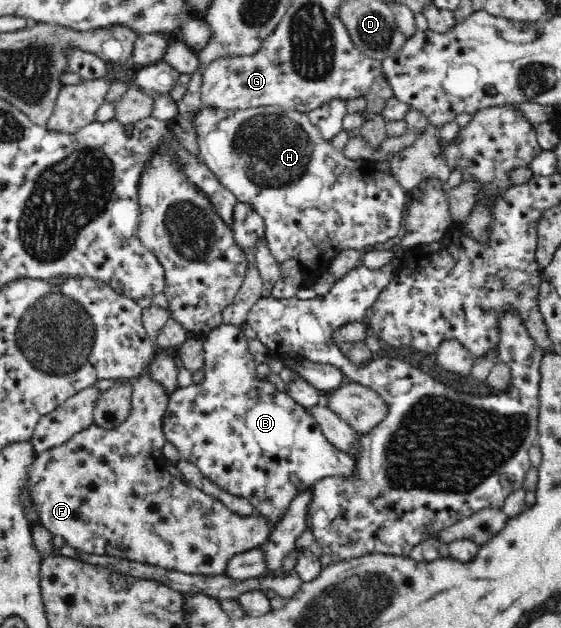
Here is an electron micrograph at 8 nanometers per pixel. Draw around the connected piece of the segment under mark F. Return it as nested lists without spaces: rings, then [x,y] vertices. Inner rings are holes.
[[[148,373],[130,382],[132,385],[132,404],[127,418],[119,426],[107,431],[93,424],[75,434],[65,444],[36,455],[28,472],[28,487],[40,522],[52,536],[59,535],[63,537],[65,544],[79,552],[127,559],[162,569],[181,571],[185,574],[225,575],[228,562],[233,556],[253,548],[261,547],[269,539],[272,530],[267,525],[265,517],[257,514],[253,514],[250,517],[241,517],[241,515],[229,511],[221,501],[209,497],[209,495],[203,493],[197,487],[193,487],[188,482],[180,483],[176,481],[168,472],[165,472],[165,460],[162,455],[162,448],[165,446],[167,439],[163,430],[163,417],[170,400],[169,391],[160,382],[153,380],[153,377],[149,376]]]

